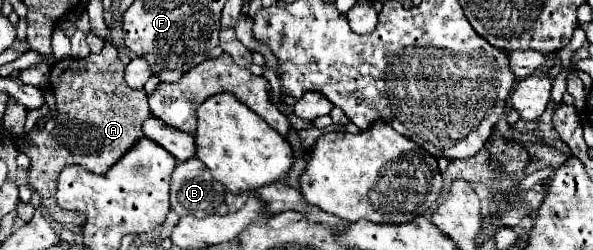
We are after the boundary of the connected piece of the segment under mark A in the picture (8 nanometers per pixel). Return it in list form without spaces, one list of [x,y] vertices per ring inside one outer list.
[[[105,43],[99,55],[89,55],[85,59],[67,57],[65,61],[55,63],[51,75],[61,75],[61,85],[51,87],[57,99],[59,115],[49,119],[43,131],[33,129],[31,135],[19,139],[21,153],[31,157],[29,169],[29,185],[39,193],[41,205],[47,209],[51,219],[59,223],[83,225],[85,217],[81,213],[63,211],[55,203],[57,193],[57,175],[67,165],[85,165],[93,173],[105,173],[125,151],[129,151],[131,143],[141,139],[141,125],[151,117],[147,105],[147,93],[143,89],[127,87],[123,79],[125,65],[119,61],[117,49]]]

